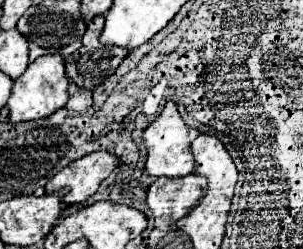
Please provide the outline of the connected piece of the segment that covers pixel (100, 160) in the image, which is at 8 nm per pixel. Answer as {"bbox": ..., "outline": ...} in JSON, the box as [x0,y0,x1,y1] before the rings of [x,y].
{"bbox":[46,151,118,203],"outline":[[[108,151],[90,153],[82,159],[72,161],[66,169],[58,171],[48,183],[46,193],[62,193],[62,203],[84,203],[98,191],[98,185],[110,175],[110,171],[118,165],[118,159]]]}

